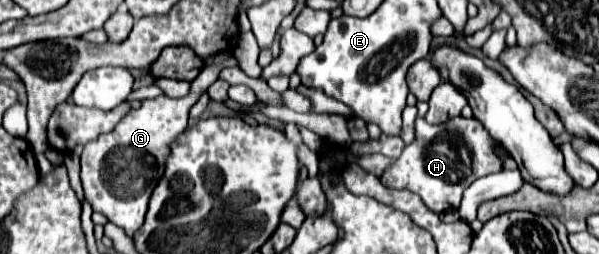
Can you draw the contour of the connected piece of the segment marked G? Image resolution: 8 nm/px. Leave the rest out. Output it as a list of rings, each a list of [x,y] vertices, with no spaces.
[[[235,54],[219,64],[205,66],[203,72],[191,82],[187,96],[169,98],[163,94],[153,100],[141,100],[141,106],[137,110],[129,110],[129,114],[125,114],[125,118],[121,118],[121,122],[109,134],[101,134],[93,142],[85,144],[81,154],[81,184],[85,200],[89,200],[95,212],[105,214],[109,222],[123,228],[129,238],[133,238],[143,224],[149,196],[163,176],[169,144],[187,128],[189,110],[203,92],[199,84],[211,86],[219,78],[219,72],[229,66],[237,66]]]

